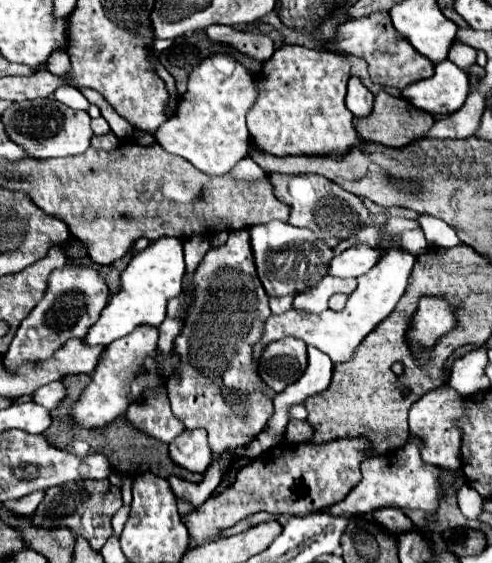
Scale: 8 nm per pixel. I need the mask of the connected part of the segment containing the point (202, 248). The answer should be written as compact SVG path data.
M192 235L188 239L182 241L184 247L184 259L186 259L186 271L194 271L198 267L198 263L202 261L202 257L206 255L206 251L210 249L210 241L202 239L202 235Z

